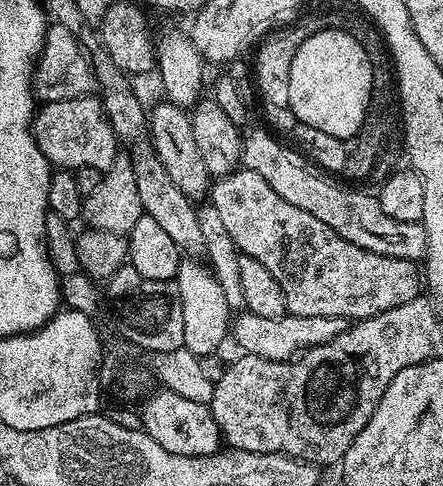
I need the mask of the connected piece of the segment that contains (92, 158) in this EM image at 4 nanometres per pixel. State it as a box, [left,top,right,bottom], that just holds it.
[32,94,120,173]

